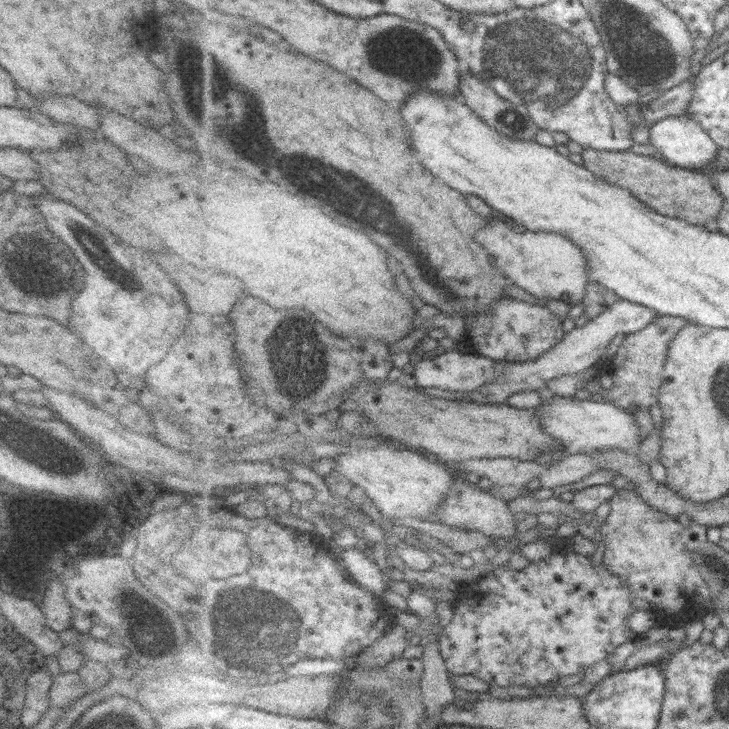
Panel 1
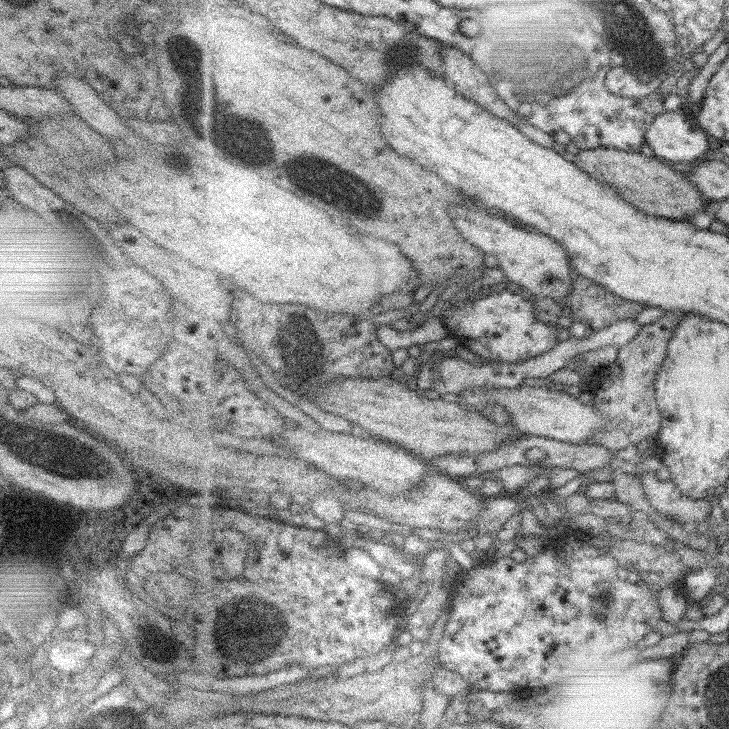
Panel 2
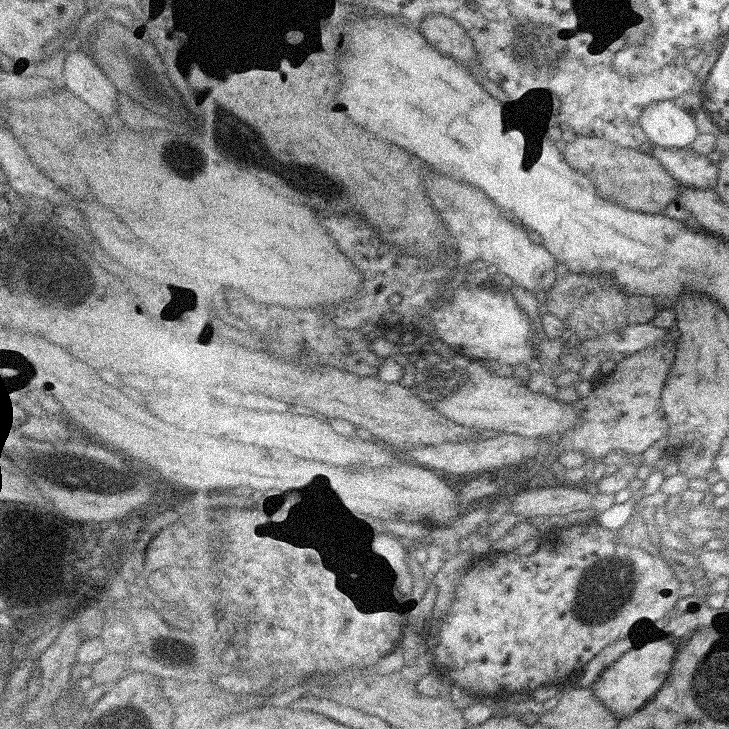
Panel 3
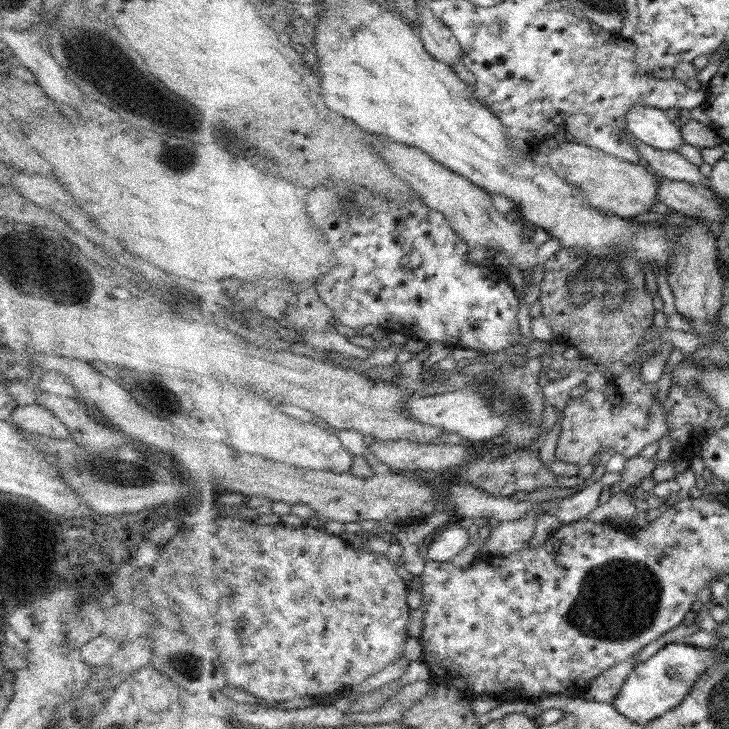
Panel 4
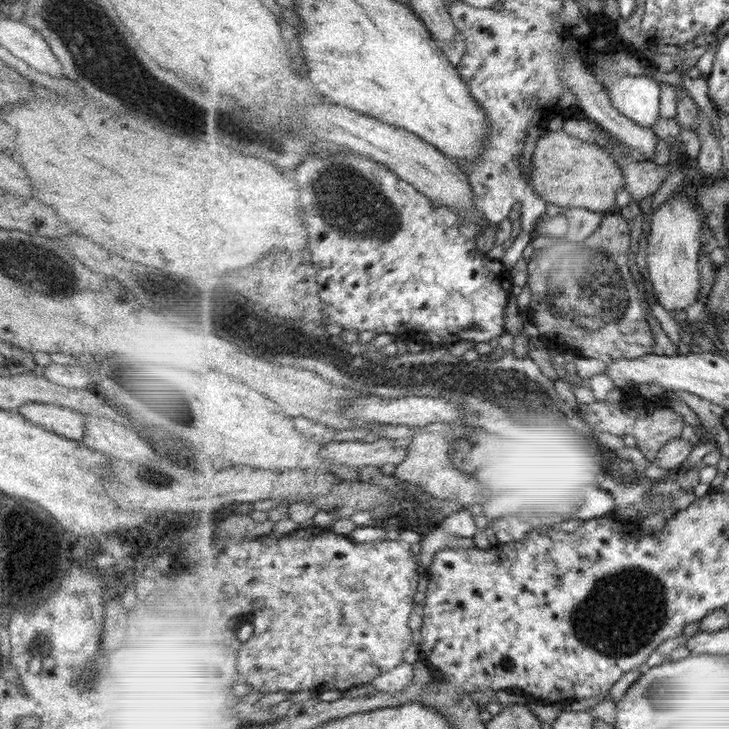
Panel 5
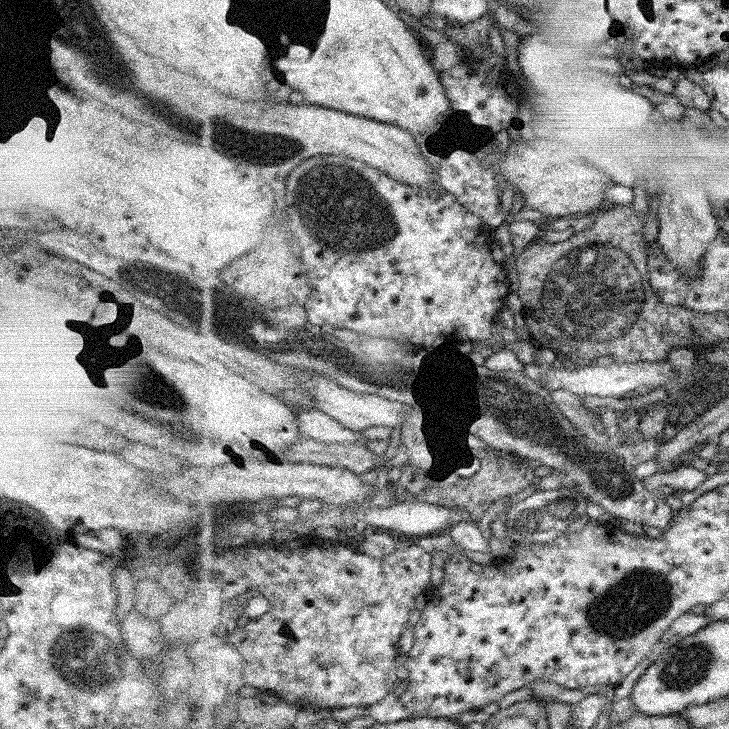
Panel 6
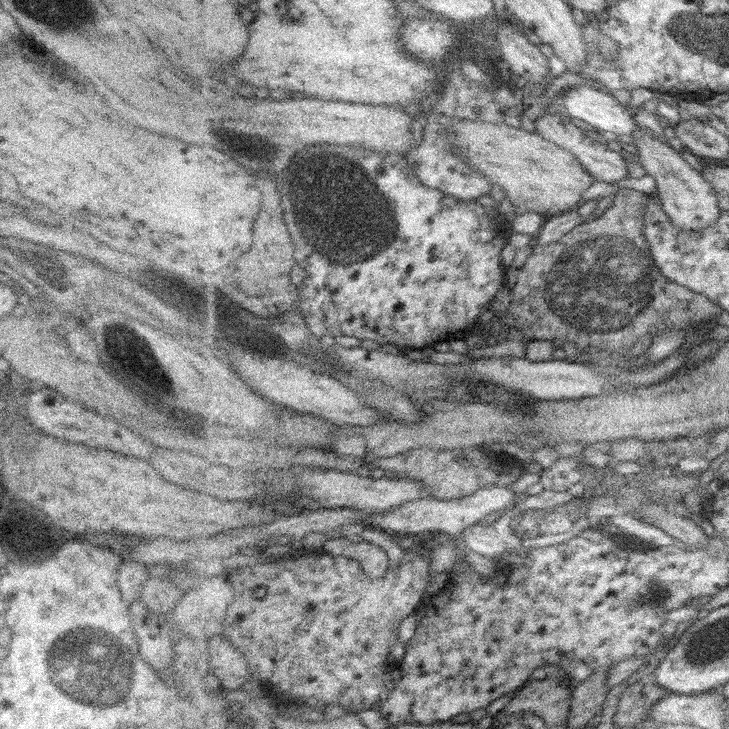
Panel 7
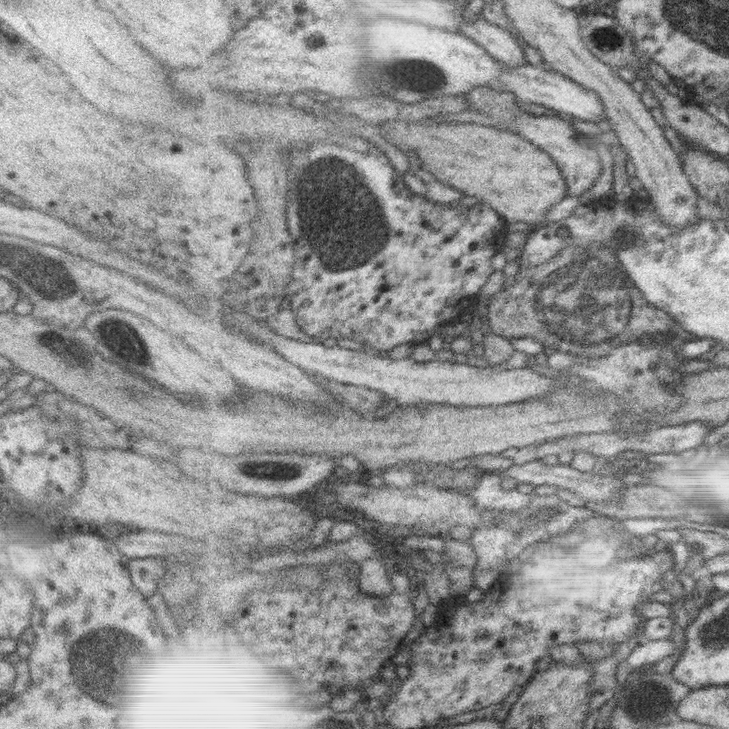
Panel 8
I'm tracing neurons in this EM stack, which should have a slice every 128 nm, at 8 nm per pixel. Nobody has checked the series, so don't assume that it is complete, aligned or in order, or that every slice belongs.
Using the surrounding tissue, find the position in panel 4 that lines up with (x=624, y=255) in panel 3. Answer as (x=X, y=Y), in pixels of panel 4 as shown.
(x=626, y=254)

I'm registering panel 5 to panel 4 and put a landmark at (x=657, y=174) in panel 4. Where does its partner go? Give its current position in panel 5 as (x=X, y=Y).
(x=648, y=165)

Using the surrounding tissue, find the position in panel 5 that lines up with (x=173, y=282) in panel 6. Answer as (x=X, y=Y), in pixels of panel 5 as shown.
(x=170, y=282)

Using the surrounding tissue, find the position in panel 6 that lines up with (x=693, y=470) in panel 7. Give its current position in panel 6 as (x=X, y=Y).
(x=683, y=460)

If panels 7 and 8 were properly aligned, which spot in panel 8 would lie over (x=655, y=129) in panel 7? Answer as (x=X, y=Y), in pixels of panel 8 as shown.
(x=654, y=122)

